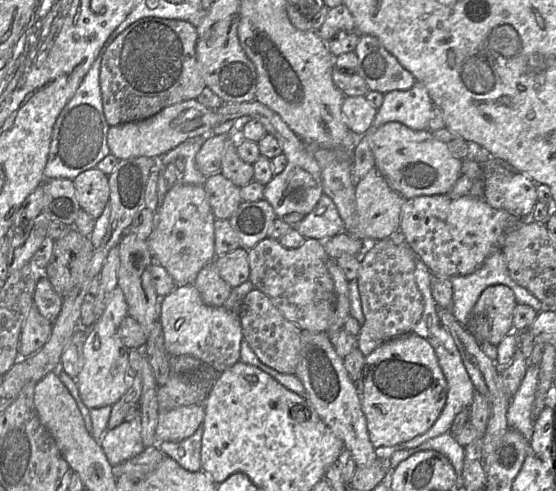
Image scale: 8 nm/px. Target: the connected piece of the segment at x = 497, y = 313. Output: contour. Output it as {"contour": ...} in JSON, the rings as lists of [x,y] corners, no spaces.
{"contour":[[[489,286],[481,293],[464,327],[479,343],[497,346],[513,332],[517,305],[515,294],[508,286]]]}

